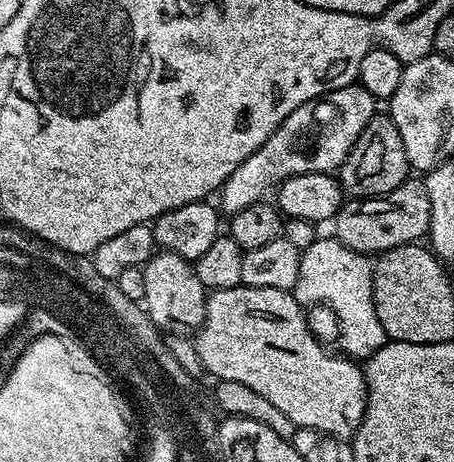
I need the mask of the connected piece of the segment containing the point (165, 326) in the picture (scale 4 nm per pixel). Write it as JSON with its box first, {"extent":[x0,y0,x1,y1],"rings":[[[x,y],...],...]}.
{"extent":[143,251,208,334],"rings":[[[157,251],[143,265],[146,278],[146,294],[143,307],[161,333],[192,334],[204,322],[204,311],[208,296],[202,282],[198,282],[193,261],[173,252]]]}

